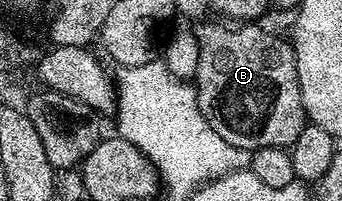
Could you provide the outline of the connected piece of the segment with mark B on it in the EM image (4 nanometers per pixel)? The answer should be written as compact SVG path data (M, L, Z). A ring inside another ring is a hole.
M219 19L214 20L207 21L204 25L199 23L194 26L195 34L199 39L200 62L197 65L193 84L197 95L197 103L201 107L201 115L205 115L209 127L213 127L213 131L217 131L217 135L221 135L221 139L225 139L225 143L233 143L233 147L252 150L261 147L291 146L297 139L297 135L301 135L304 125L308 124L307 113L303 109L303 100L301 99L301 83L297 75L297 59L295 58L292 42L290 40L282 41L281 38L274 37L269 30L262 29L262 24L259 23L224 23Z

